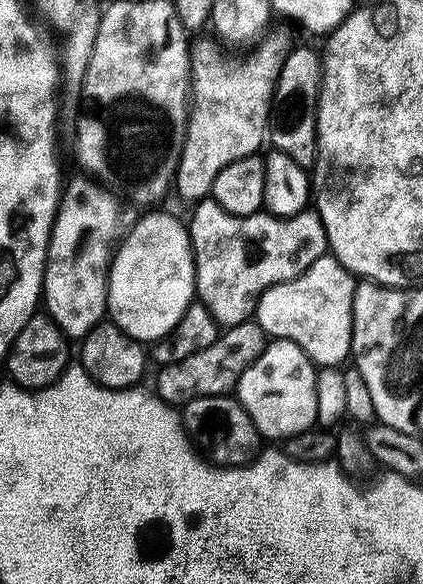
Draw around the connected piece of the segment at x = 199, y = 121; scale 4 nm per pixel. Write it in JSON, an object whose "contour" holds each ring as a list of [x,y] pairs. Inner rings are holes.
{"contour":[[[271,31],[255,44],[256,52],[246,56],[244,63],[227,55],[215,38],[200,39],[197,43],[195,40],[191,44],[188,53],[188,128],[184,148],[174,167],[176,191],[182,198],[192,199],[191,201],[209,198],[214,177],[218,177],[218,173],[222,173],[230,161],[257,154],[261,150],[259,147],[266,143],[272,95],[276,92],[280,71],[293,46],[292,39],[286,32]]]}

